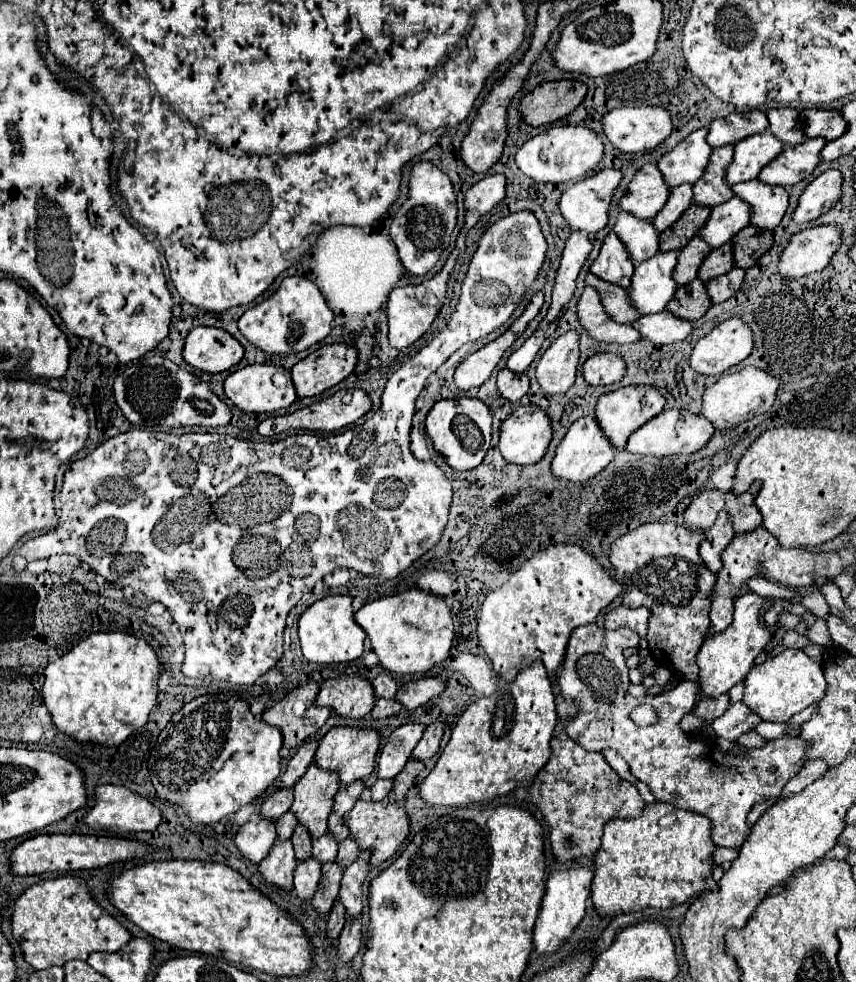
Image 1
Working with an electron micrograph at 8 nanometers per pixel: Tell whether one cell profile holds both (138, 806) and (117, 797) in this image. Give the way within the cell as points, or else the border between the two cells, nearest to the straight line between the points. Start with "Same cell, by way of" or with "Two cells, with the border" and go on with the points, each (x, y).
Same cell, by way of (126, 807)

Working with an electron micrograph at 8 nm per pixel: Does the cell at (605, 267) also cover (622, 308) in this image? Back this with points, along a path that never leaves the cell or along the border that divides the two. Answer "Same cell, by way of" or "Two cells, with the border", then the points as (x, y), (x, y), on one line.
Two cells, with the border (590, 272), (600, 277), (600, 279), (604, 279), (604, 281), (607, 281), (608, 283), (620, 287), (629, 288)

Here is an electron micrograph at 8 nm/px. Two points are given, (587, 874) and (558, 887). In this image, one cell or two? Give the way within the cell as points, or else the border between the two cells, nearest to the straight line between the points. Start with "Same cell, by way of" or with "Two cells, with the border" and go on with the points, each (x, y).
Same cell, by way of (571, 894)

